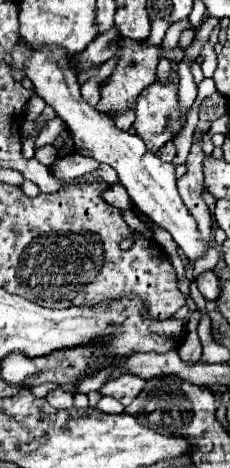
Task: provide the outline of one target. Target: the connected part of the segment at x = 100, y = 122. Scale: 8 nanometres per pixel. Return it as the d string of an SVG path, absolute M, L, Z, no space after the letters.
M32 53L32 57L24 63L24 69L34 85L34 91L50 107L54 107L56 115L68 125L68 129L74 137L74 143L76 143L76 151L80 155L94 157L98 163L106 163L106 165L114 167L120 177L120 183L126 187L134 205L144 215L148 215L158 227L166 229L172 235L172 239L184 251L188 261L196 263L198 259L206 257L208 243L200 237L196 219L186 209L186 205L176 189L176 167L172 163L162 161L158 155L150 153L146 149L144 141L140 137L136 137L134 133L118 129L106 113L100 113L94 107L90 107L80 95L76 71L68 69L68 65L64 65L64 61L68 61L68 57L64 57L64 53Z

